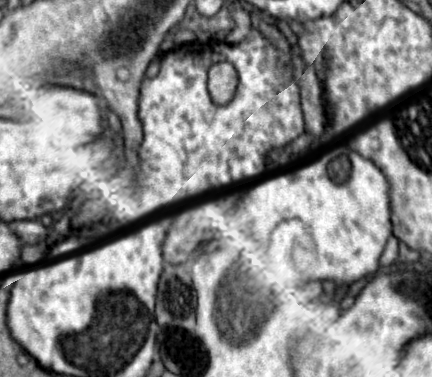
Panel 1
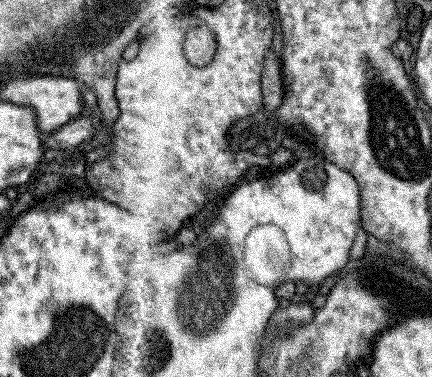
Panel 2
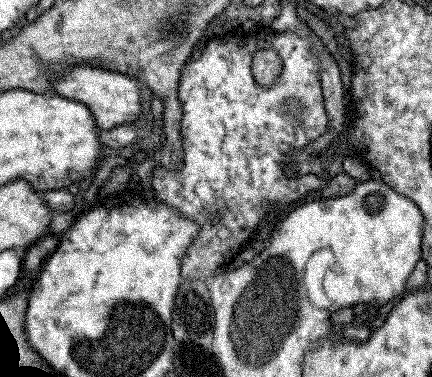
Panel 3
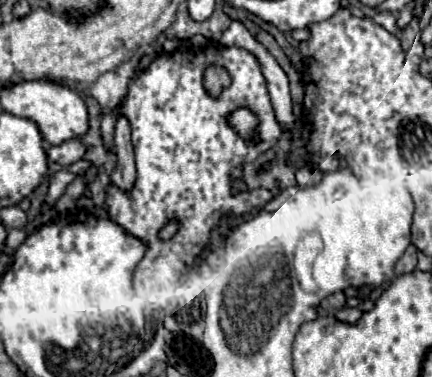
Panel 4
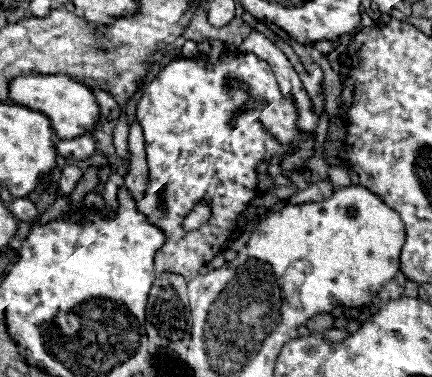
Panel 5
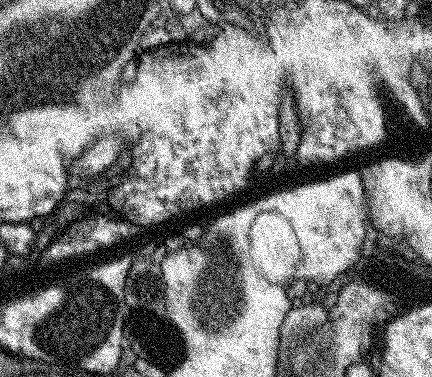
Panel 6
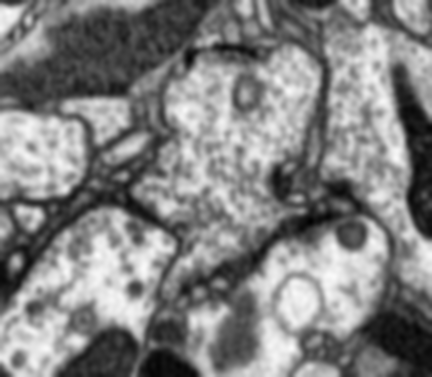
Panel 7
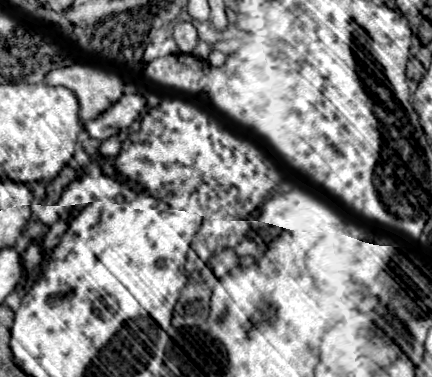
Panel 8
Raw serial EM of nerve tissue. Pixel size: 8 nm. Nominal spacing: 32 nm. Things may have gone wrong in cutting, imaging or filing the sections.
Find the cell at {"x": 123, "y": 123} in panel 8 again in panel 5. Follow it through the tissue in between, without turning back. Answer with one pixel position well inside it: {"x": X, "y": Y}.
{"x": 83, "y": 148}

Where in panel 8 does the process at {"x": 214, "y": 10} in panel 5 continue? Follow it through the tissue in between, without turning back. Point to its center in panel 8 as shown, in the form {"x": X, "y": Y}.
{"x": 197, "y": 7}

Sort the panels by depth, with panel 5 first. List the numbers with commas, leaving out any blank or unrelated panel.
5, 4, 3, 1, 2, 6, 7, 8

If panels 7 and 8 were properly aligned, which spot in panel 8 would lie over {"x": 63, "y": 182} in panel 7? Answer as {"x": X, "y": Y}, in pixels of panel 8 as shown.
{"x": 49, "y": 158}

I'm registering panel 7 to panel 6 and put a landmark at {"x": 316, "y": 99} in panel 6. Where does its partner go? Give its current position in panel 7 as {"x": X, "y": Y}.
{"x": 345, "y": 118}

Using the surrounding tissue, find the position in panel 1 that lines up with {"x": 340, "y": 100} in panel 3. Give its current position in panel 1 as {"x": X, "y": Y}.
{"x": 317, "y": 99}

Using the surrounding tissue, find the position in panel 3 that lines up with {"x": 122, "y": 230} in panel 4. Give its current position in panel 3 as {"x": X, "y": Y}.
{"x": 170, "y": 215}

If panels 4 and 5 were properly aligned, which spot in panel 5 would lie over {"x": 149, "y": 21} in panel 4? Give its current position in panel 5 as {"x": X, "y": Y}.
{"x": 169, "y": 22}

